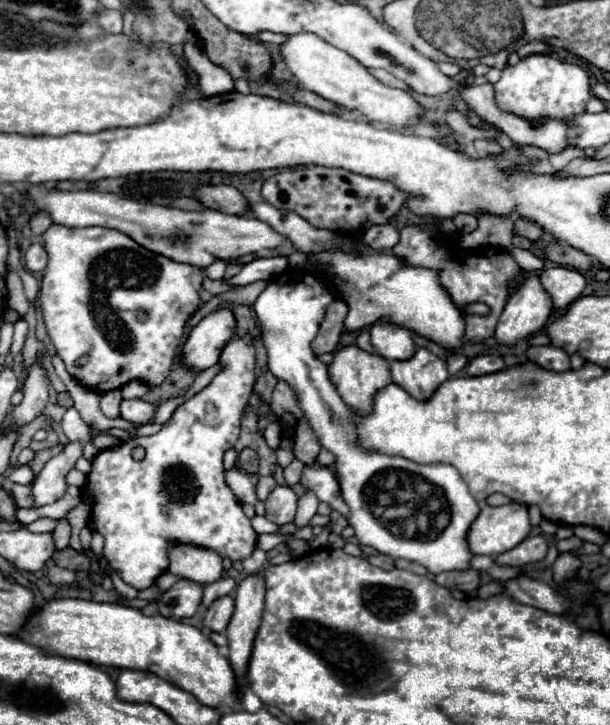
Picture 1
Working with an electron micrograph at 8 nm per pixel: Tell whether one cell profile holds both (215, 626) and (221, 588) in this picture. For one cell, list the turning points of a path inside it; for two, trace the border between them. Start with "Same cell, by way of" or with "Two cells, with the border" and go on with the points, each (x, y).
Two cells, with the border (204, 610), (207, 610), (212, 605), (212, 602), (214, 602), (214, 600), (217, 600), (218, 598), (223, 598), (224, 596), (234, 595)

